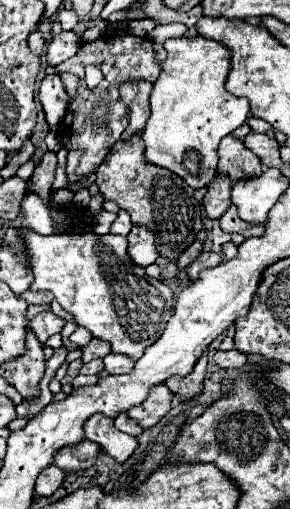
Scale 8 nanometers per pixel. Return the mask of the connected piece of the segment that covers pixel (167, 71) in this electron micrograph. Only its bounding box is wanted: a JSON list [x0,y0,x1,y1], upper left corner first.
[141,38,249,190]

